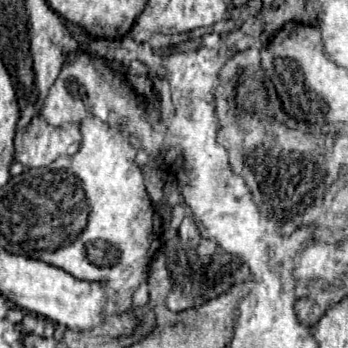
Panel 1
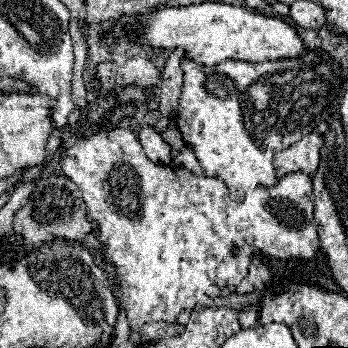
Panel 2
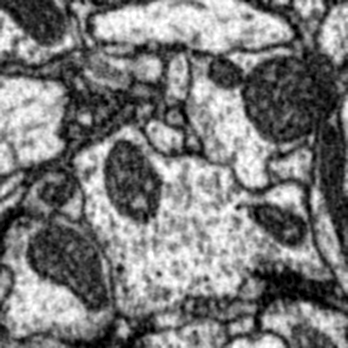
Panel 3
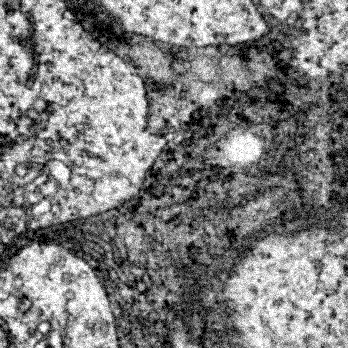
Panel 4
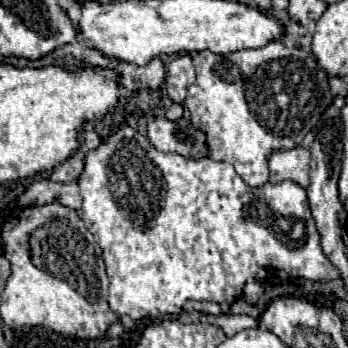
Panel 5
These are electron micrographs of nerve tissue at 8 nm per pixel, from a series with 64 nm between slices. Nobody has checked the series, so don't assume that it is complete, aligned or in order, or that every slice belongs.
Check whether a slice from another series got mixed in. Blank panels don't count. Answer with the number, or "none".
4

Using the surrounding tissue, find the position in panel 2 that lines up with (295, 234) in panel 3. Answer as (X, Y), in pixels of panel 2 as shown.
(298, 224)

